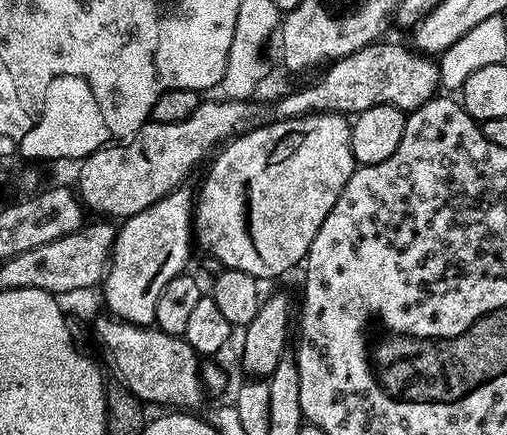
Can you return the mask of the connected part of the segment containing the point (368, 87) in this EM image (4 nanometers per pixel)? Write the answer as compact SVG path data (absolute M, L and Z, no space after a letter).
M386 40L373 42L356 54L330 63L322 71L323 78L277 99L268 110L265 103L255 102L251 98L231 99L223 96L219 98L220 102L200 101L193 116L180 122L161 124L148 120L130 140L102 146L78 163L77 193L84 207L88 211L96 210L99 213L96 215L110 216L115 220L131 218L137 212L157 204L157 200L166 194L180 189L186 183L183 181L194 172L195 165L203 157L206 159L220 144L240 134L248 134L259 126L268 125L269 119L271 122L284 122L306 114L328 112L354 116L365 112L365 108L381 104L395 106L404 112L421 108L421 104L436 97L440 89L439 68L428 55L407 46L398 46Z

